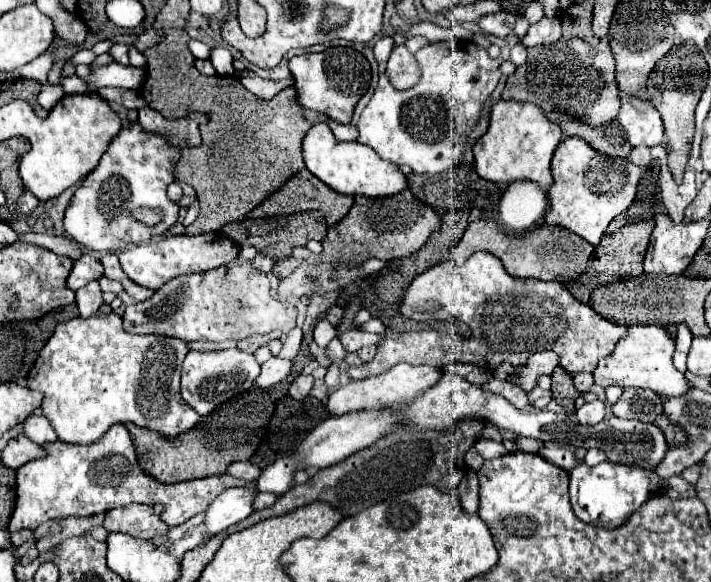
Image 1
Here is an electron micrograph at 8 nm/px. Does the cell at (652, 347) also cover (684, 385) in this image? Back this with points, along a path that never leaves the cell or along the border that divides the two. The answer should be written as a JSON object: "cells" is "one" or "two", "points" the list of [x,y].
{"cells":"one","points":[[663,369]]}

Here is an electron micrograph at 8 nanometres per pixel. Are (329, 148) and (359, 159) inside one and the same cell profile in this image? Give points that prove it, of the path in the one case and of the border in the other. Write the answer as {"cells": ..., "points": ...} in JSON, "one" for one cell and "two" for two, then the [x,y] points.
{"cells":"one","points":[[336,155]]}

